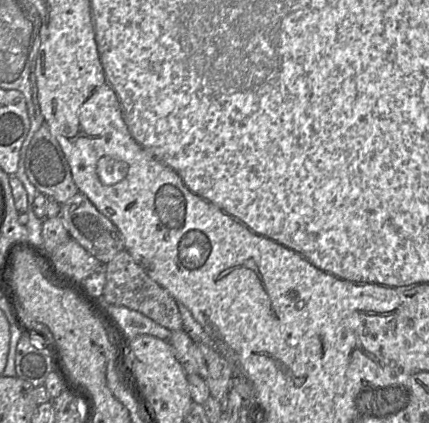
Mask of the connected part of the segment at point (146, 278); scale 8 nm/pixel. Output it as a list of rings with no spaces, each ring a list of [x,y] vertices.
[[[126,249],[117,253],[110,262],[105,264],[105,274],[106,283],[100,298],[106,305],[125,306],[138,311],[170,331],[183,328],[180,311],[175,299],[135,262]]]

